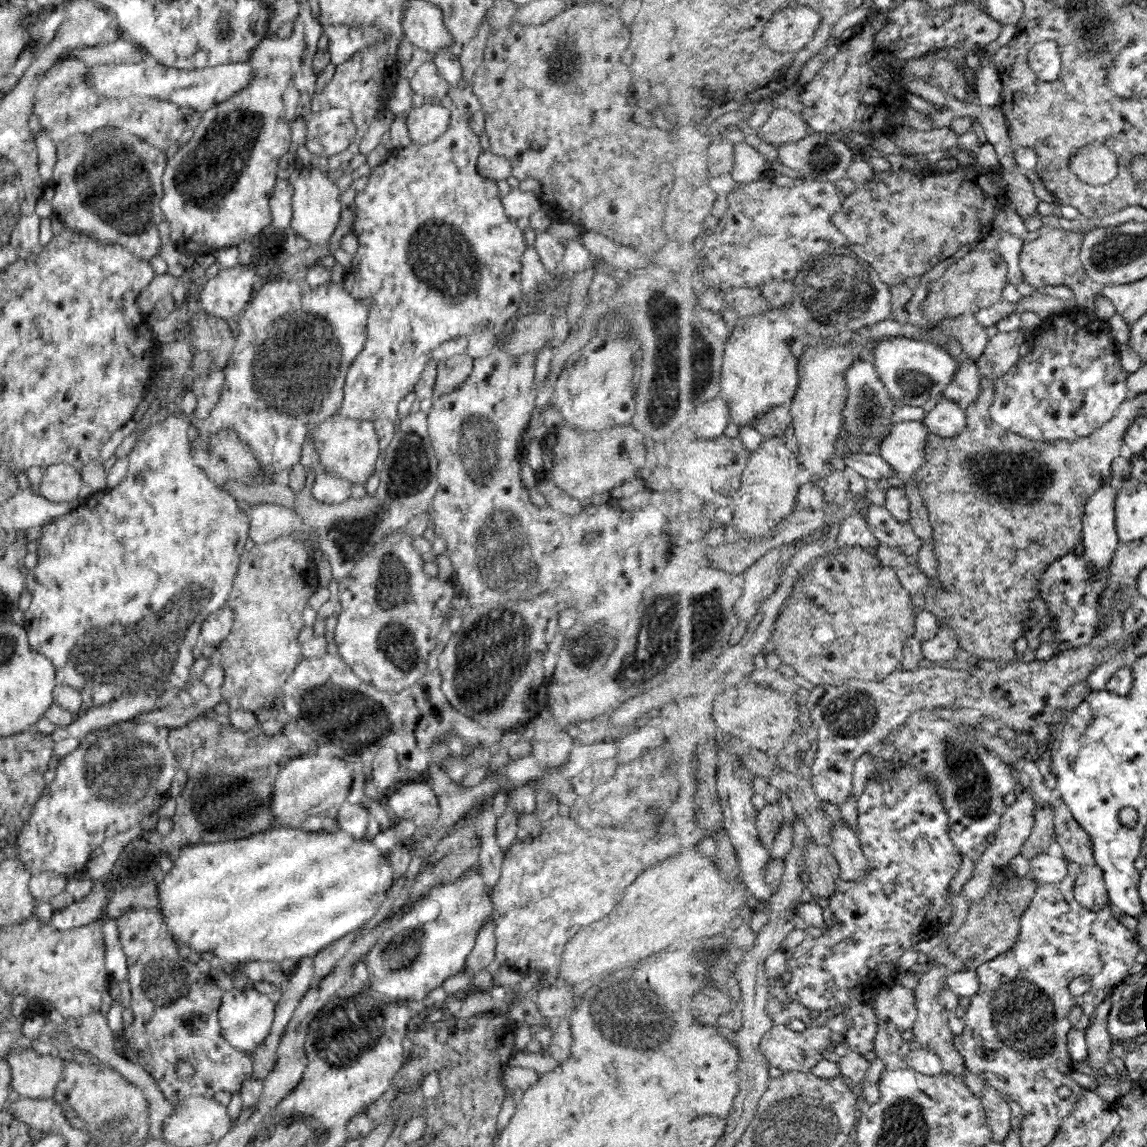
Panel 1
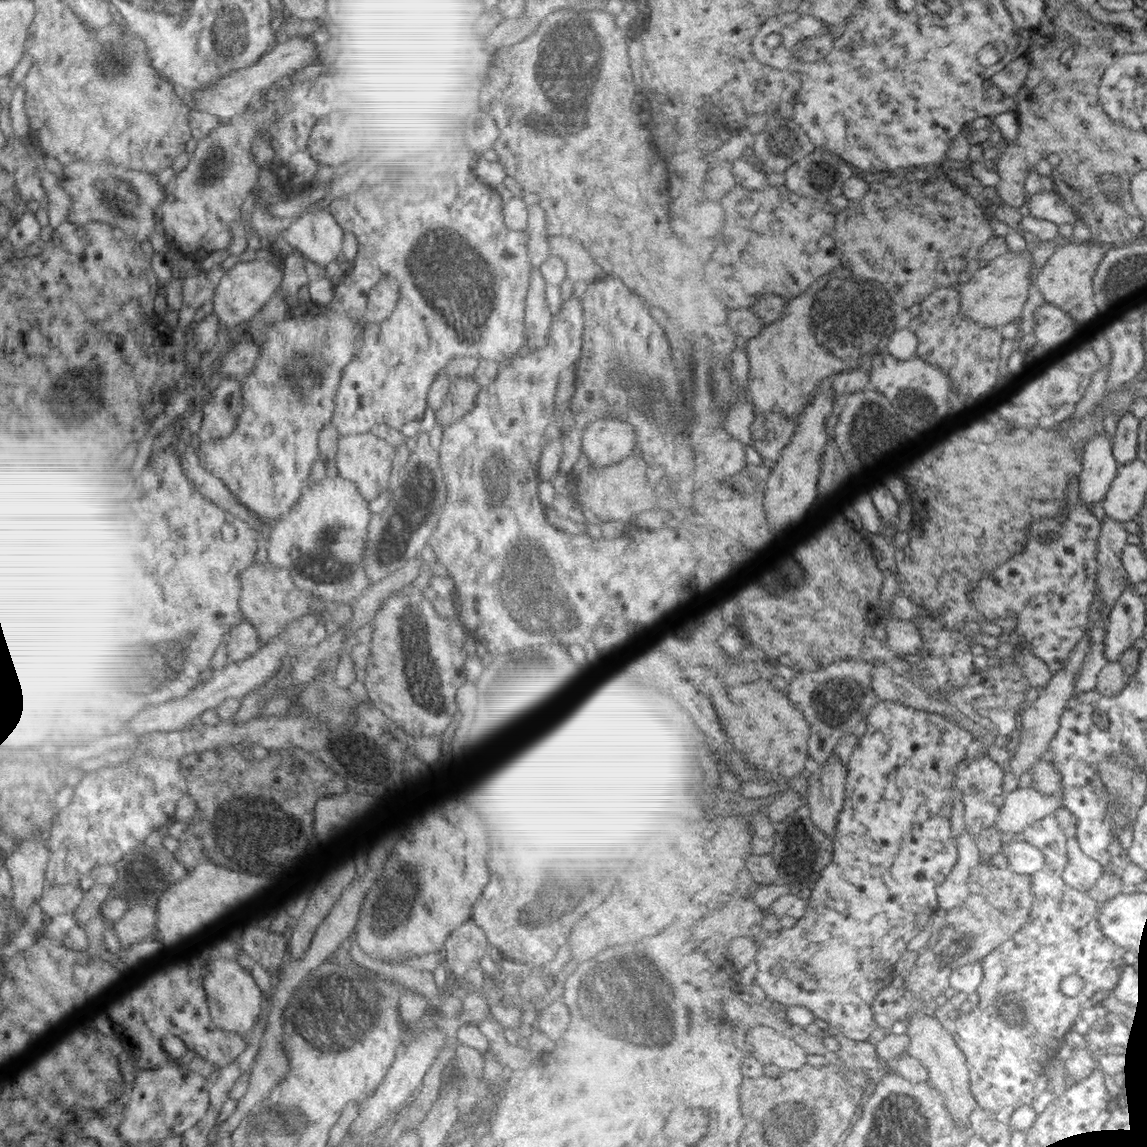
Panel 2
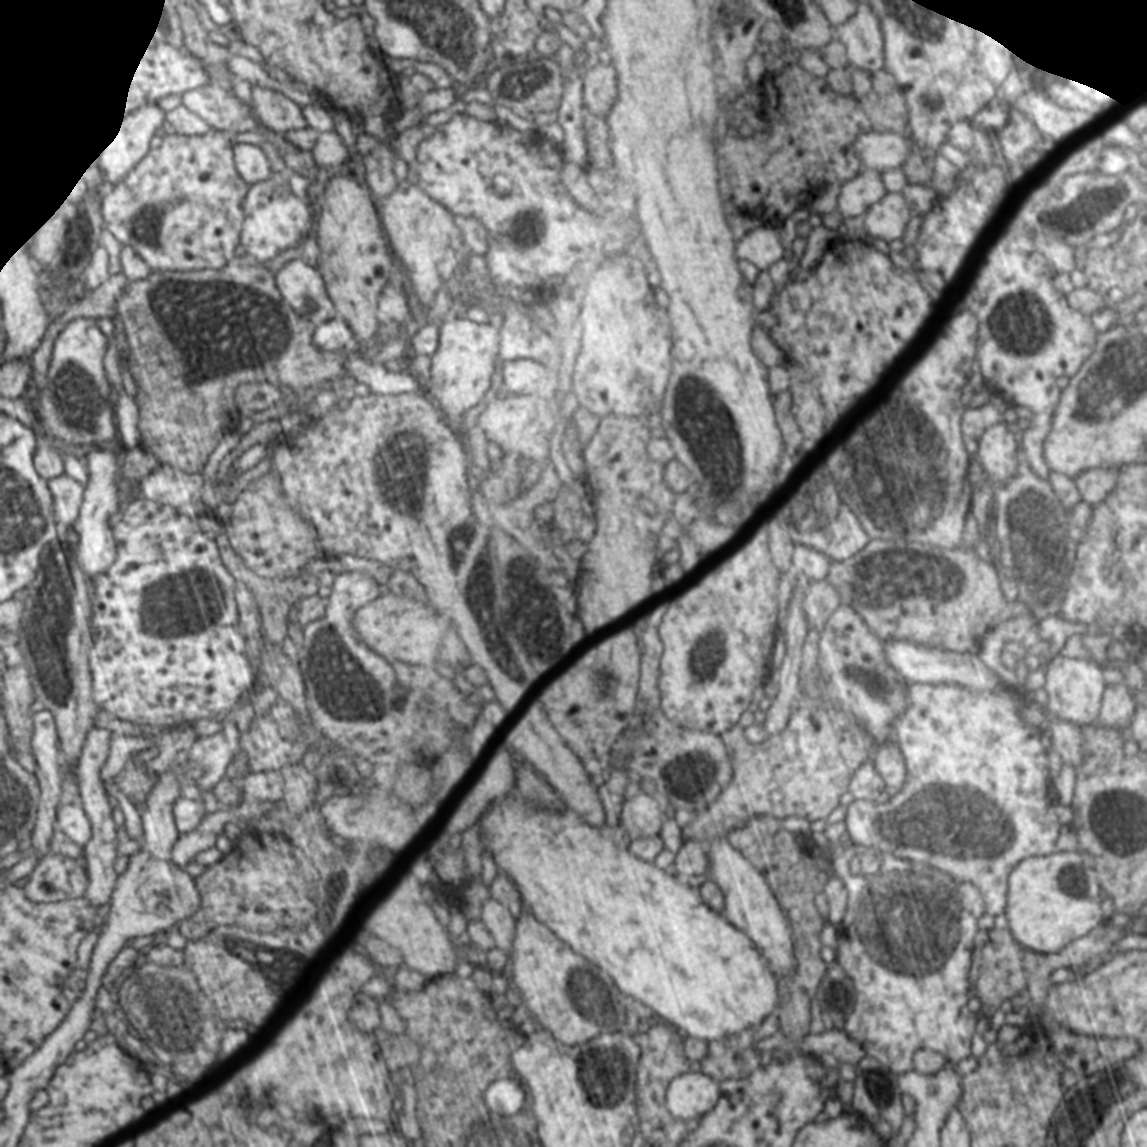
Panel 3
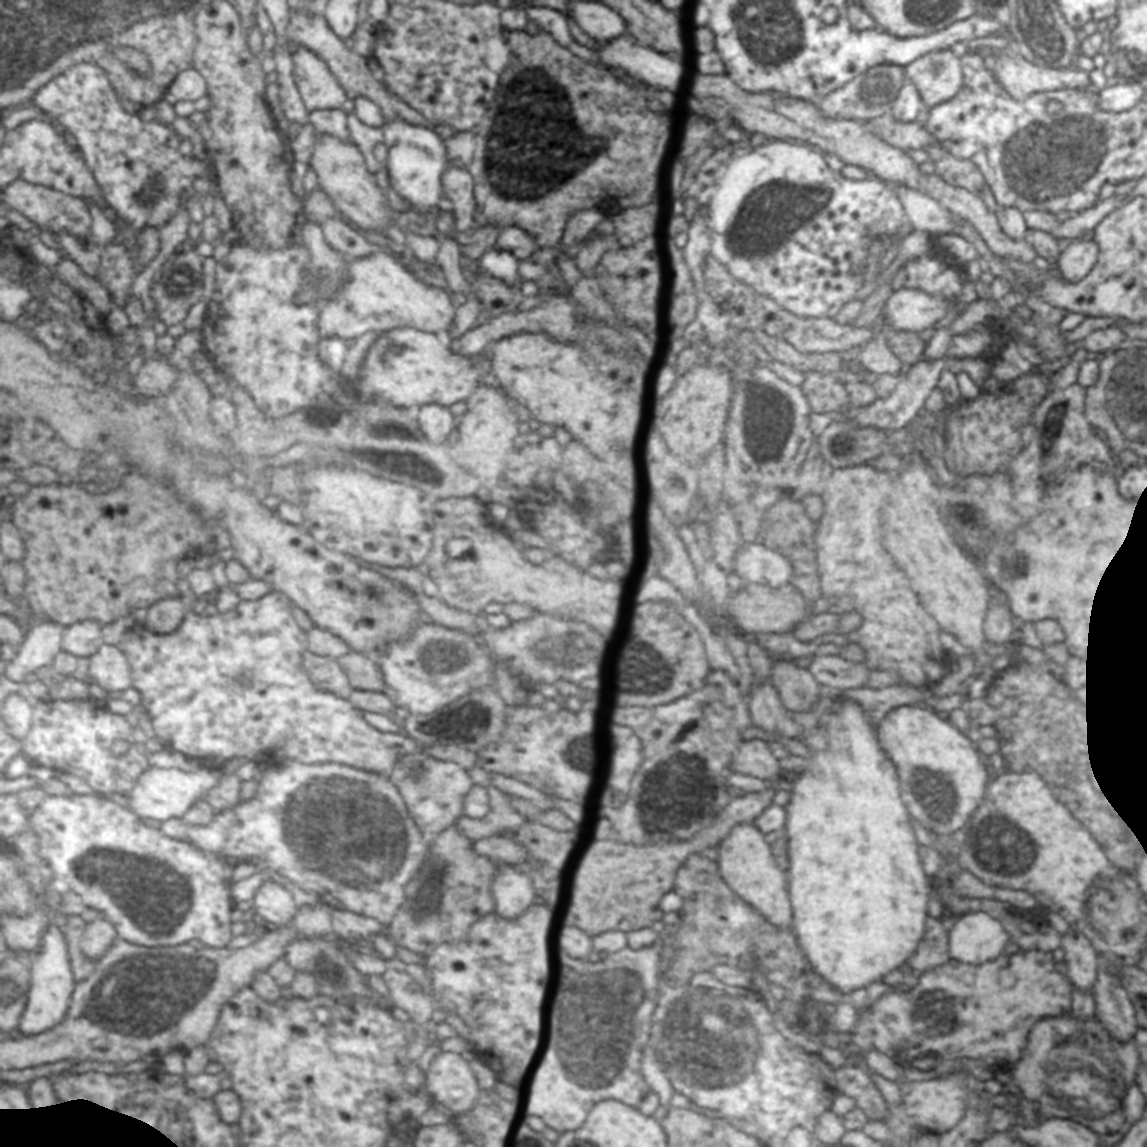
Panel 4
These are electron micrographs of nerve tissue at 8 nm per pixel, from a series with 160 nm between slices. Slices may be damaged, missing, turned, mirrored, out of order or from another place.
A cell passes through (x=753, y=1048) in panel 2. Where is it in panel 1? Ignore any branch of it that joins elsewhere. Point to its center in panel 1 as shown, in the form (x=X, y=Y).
(x=790, y=1051)

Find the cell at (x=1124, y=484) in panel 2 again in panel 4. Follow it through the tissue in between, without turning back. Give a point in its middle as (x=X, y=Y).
(x=601, y=21)

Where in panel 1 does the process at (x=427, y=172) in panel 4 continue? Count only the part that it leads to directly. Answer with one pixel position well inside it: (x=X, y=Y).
(x=913, y=371)

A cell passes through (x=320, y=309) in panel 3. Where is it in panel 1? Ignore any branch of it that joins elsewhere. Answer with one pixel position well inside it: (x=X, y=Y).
(x=947, y=420)

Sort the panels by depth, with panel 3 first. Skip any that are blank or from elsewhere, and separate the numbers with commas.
3, 4, 1, 2

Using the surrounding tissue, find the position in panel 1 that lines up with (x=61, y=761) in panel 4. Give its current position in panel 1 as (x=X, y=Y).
(x=339, y=77)

